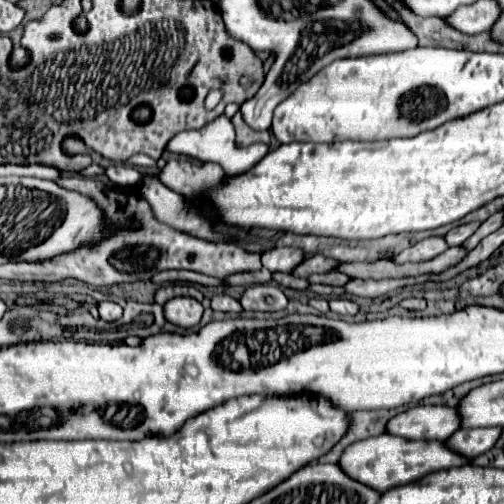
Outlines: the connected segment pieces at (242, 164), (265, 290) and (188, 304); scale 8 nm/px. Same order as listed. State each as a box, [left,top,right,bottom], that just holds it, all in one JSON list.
[[166,114,268,176],[240,284,288,312],[164,296,202,328]]

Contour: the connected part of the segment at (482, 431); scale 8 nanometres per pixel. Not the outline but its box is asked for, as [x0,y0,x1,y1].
[448,428,502,458]

